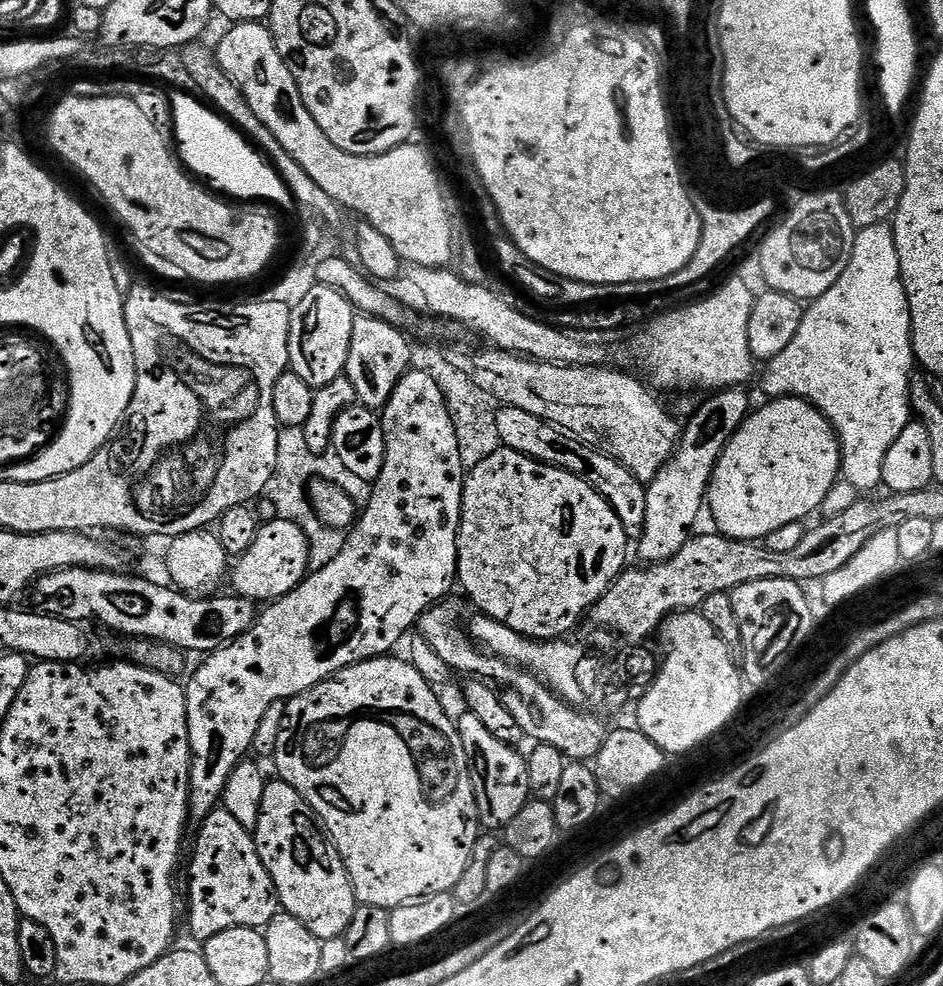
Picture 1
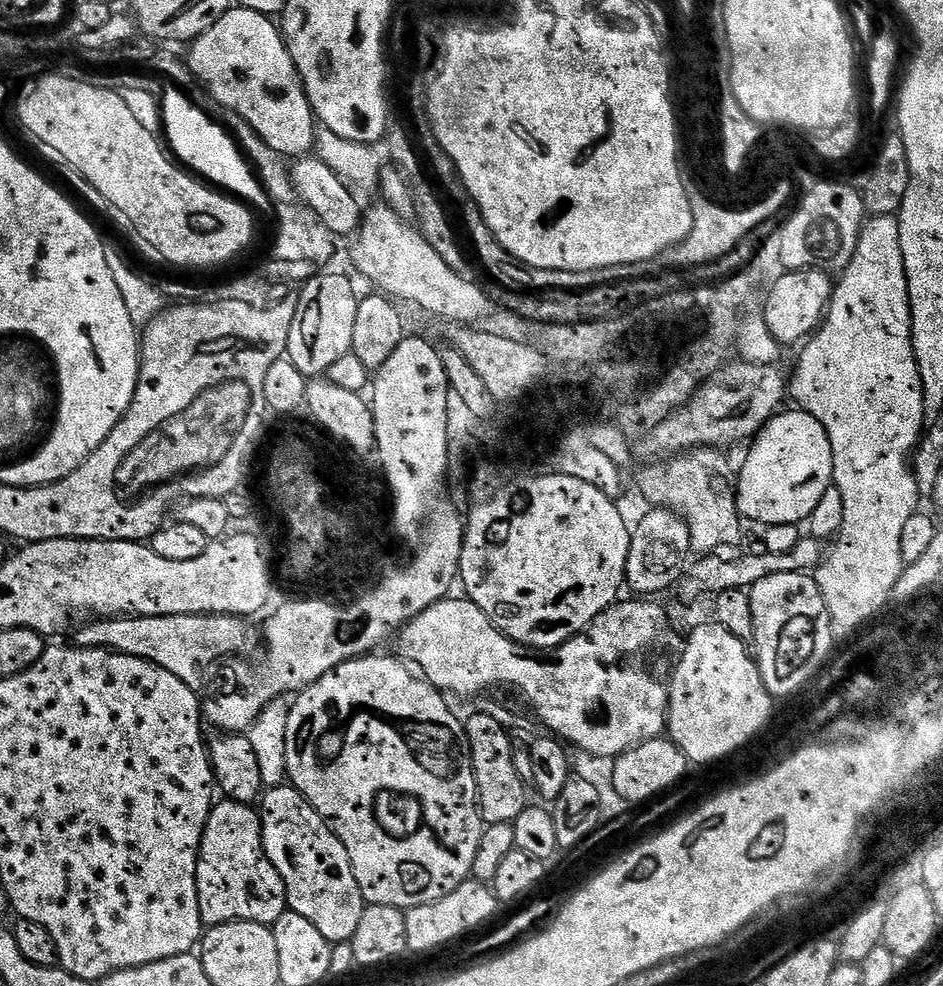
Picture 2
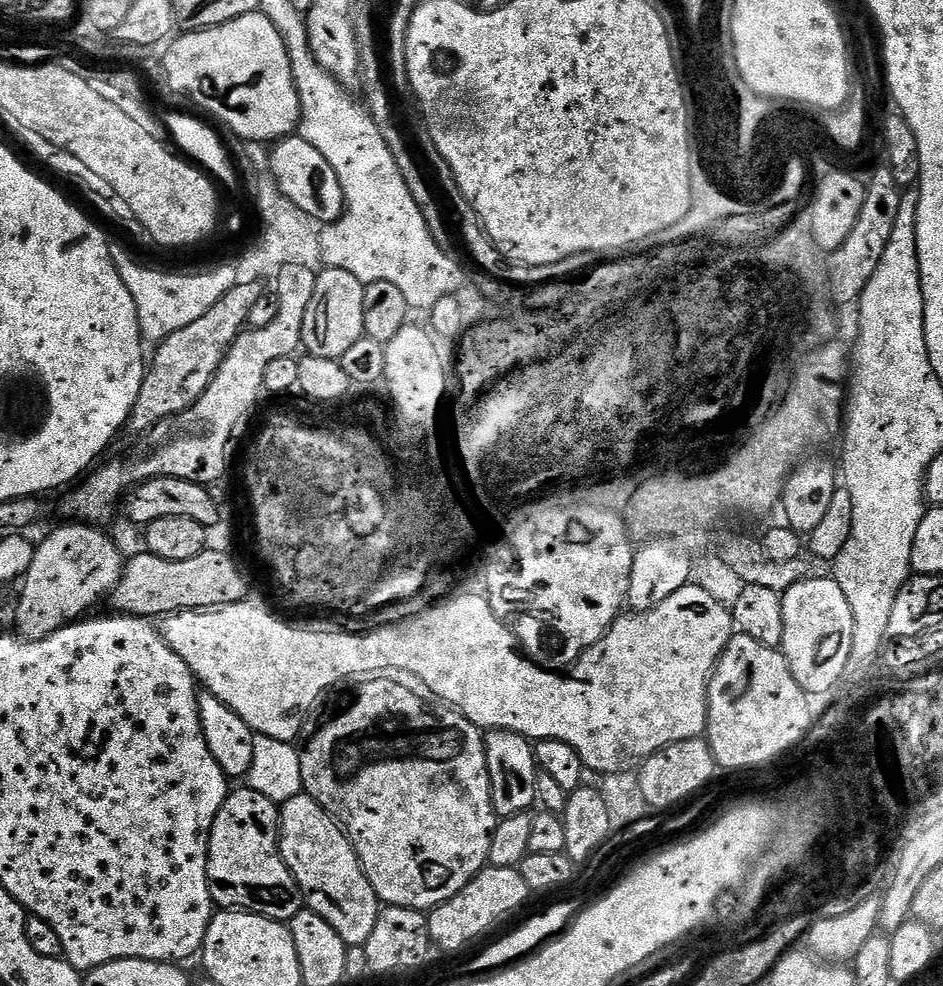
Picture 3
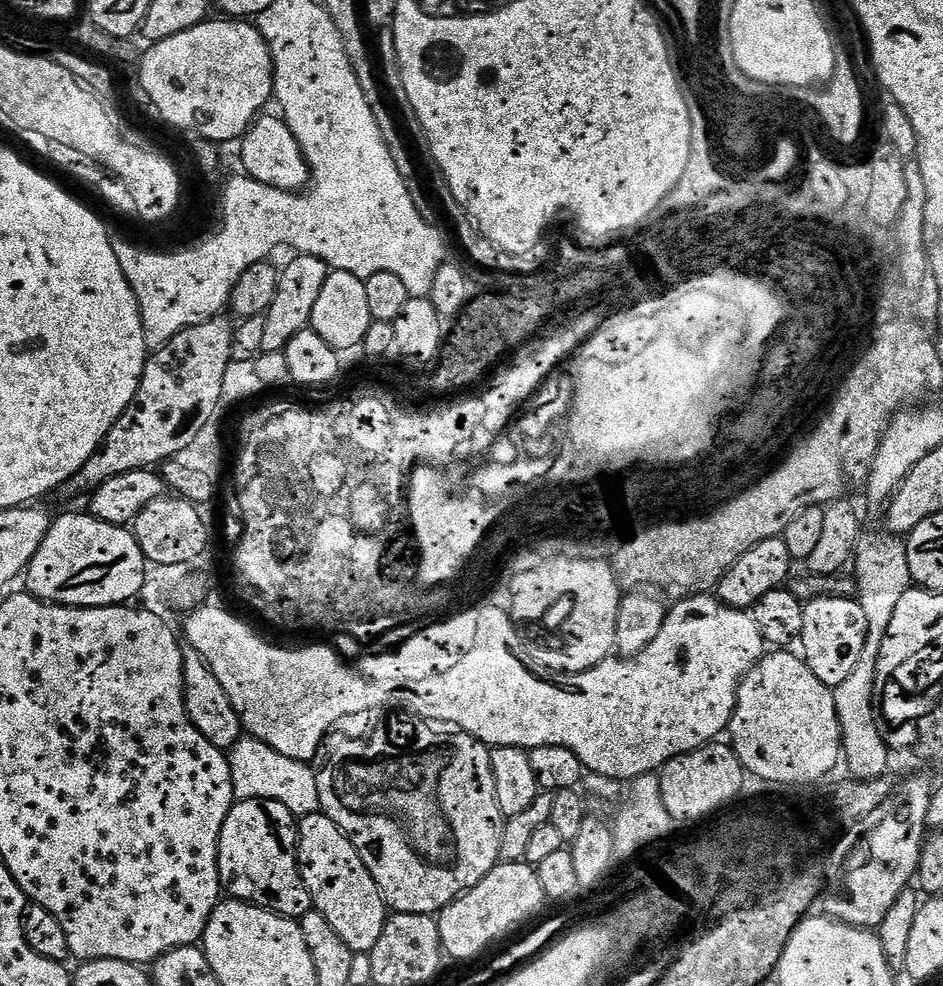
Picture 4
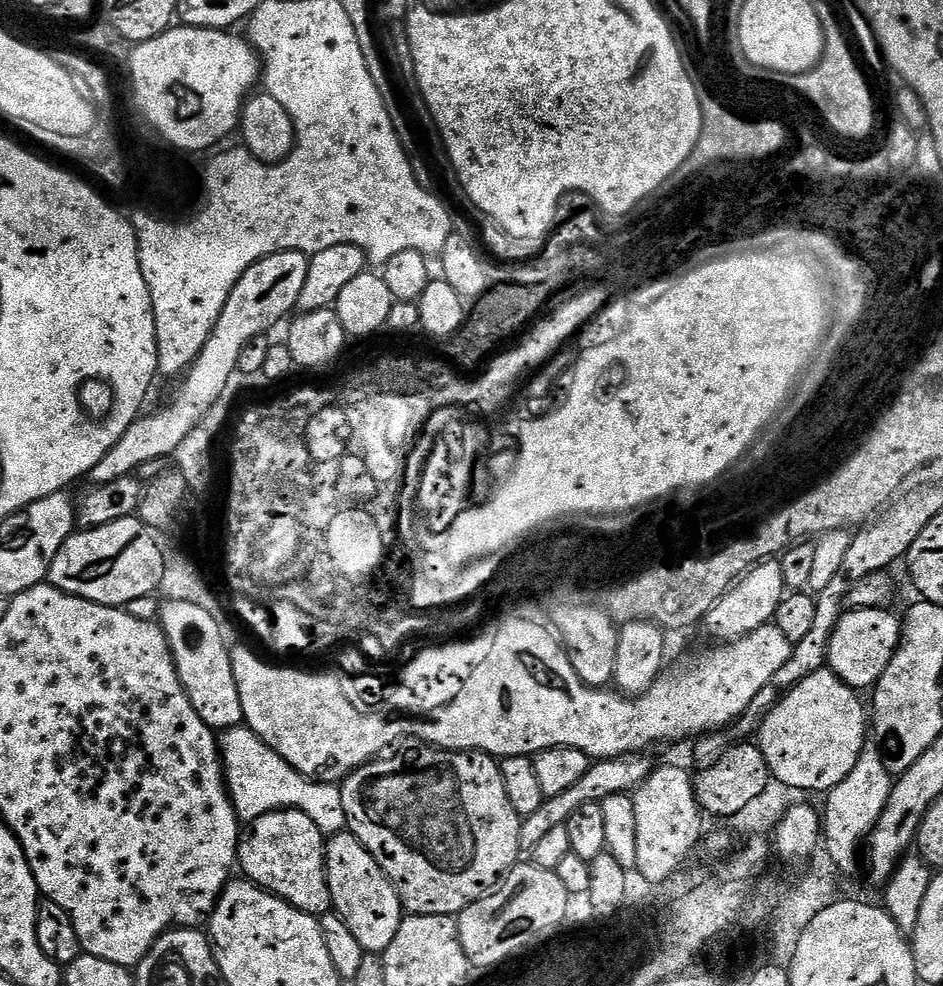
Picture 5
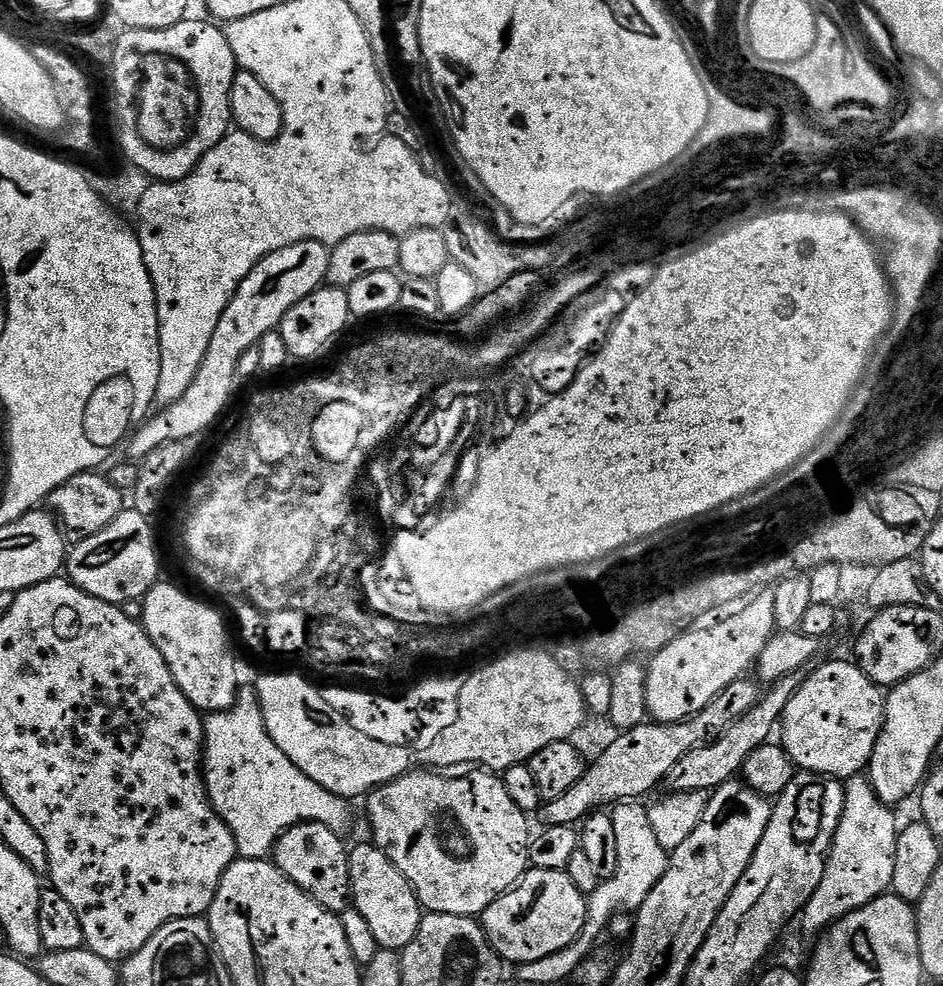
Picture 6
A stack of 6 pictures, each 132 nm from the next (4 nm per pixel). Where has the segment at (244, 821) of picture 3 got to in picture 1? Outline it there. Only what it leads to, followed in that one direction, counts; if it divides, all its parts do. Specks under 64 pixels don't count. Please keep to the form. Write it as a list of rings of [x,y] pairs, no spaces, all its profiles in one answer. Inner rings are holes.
[[[222,806],[211,812],[199,825],[200,833],[196,836],[196,849],[192,852],[192,865],[188,872],[192,877],[188,880],[188,928],[197,942],[214,938],[214,934],[222,934],[222,930],[231,928],[254,928],[262,930],[281,911],[280,900],[276,896],[276,887],[262,866],[262,858],[258,858],[258,850],[253,833],[234,818]]]

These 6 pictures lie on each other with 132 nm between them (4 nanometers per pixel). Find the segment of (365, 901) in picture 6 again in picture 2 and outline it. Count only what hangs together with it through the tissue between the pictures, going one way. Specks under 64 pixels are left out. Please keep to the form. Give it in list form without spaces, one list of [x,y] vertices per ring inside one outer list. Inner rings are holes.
[[[291,786],[267,789],[259,801],[258,811],[262,826],[264,853],[266,858],[270,858],[274,870],[278,870],[286,886],[289,909],[302,914],[302,918],[309,920],[333,946],[349,943],[354,930],[358,930],[358,922],[362,922],[362,914],[366,905],[362,890],[354,878],[350,854],[346,854],[346,846],[342,846],[331,824],[320,817],[318,810],[310,806],[308,799],[297,788]]]

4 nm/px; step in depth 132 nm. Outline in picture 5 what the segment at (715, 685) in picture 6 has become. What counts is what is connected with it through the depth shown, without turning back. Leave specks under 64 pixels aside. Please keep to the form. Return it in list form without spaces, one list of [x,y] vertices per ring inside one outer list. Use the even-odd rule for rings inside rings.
[[[779,559],[763,560],[761,564],[751,568],[742,579],[737,580],[730,591],[716,603],[715,608],[708,611],[703,618],[702,628],[713,636],[713,641],[737,640],[758,630],[764,624],[773,623],[778,606],[783,602],[785,595],[786,589]]]

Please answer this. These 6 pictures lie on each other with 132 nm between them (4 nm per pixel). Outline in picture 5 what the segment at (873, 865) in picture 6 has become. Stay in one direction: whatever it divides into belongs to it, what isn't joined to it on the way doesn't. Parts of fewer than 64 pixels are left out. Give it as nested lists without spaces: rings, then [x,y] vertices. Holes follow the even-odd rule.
[[[865,747],[854,770],[838,782],[828,793],[828,800],[822,807],[822,844],[828,848],[831,857],[840,867],[841,873],[848,874],[856,868],[856,851],[867,841],[872,827],[878,822],[882,810],[892,793],[894,777],[886,770],[884,759],[875,747]]]

